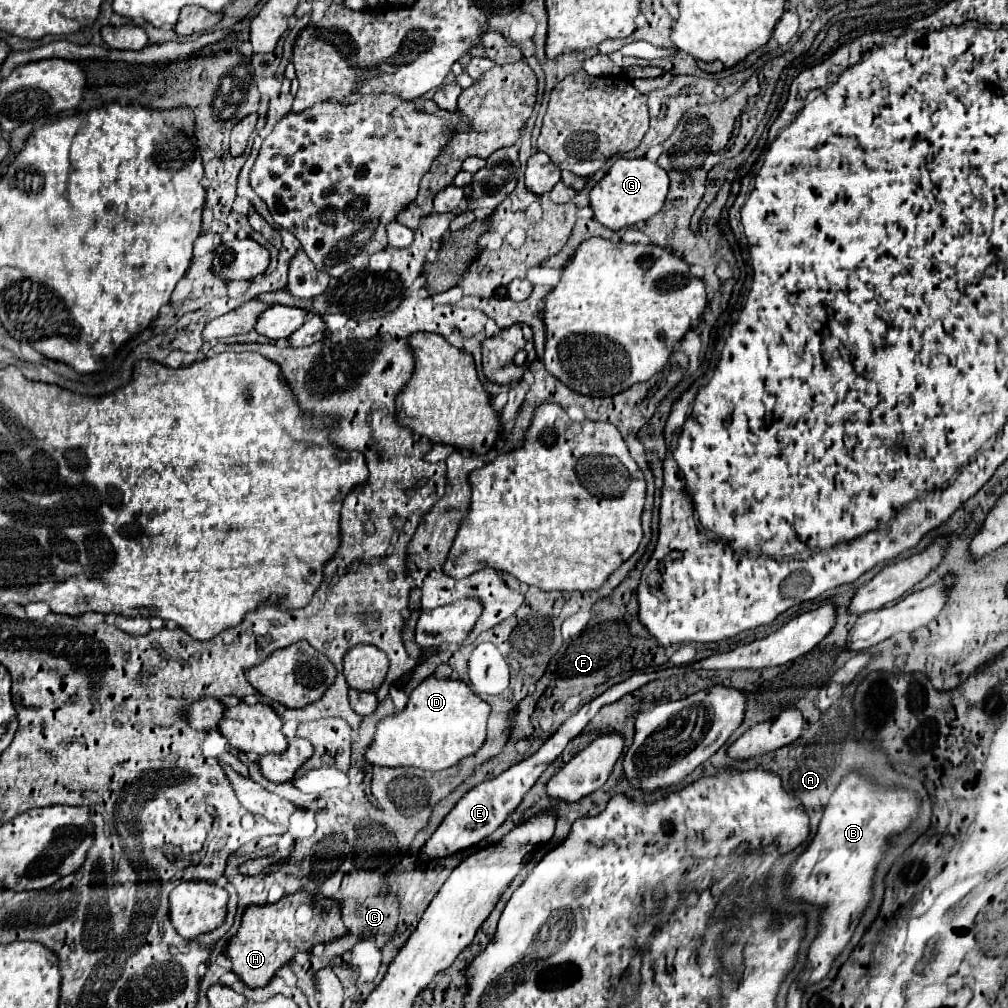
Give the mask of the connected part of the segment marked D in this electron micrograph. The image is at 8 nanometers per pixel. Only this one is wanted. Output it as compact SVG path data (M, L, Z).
M435 675L427 677L413 689L401 713L381 721L365 757L369 763L381 767L417 767L423 771L449 769L483 747L489 713L491 707L477 697L467 683Z

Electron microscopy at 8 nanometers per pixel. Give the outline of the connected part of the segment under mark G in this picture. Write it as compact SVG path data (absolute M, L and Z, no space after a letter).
M617 159L609 173L591 189L591 209L601 225L621 231L657 215L665 205L667 191L669 177L657 163L649 159Z

